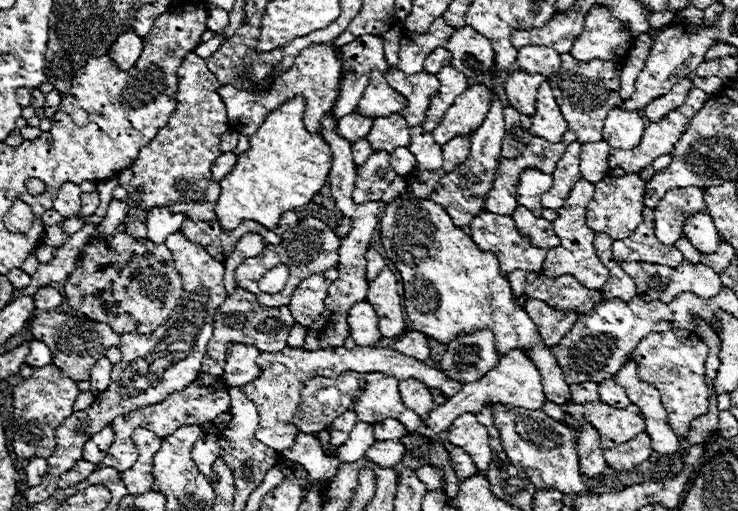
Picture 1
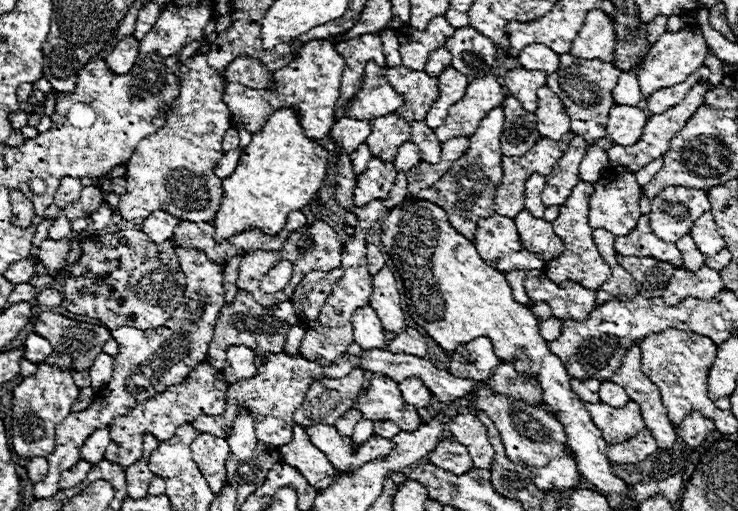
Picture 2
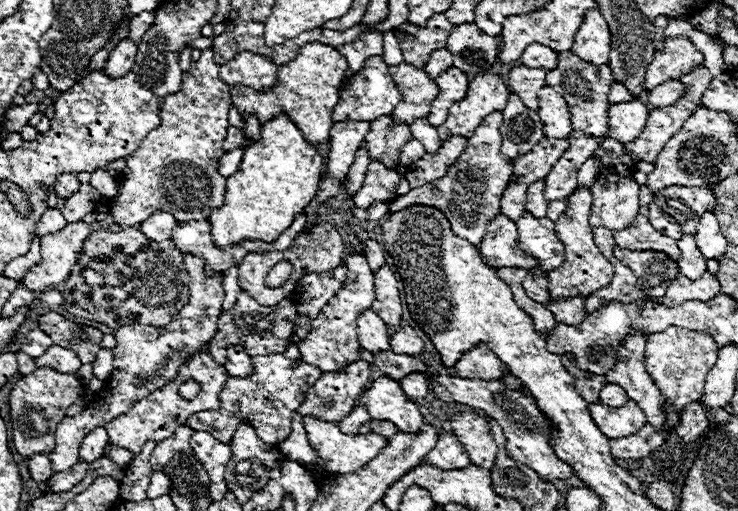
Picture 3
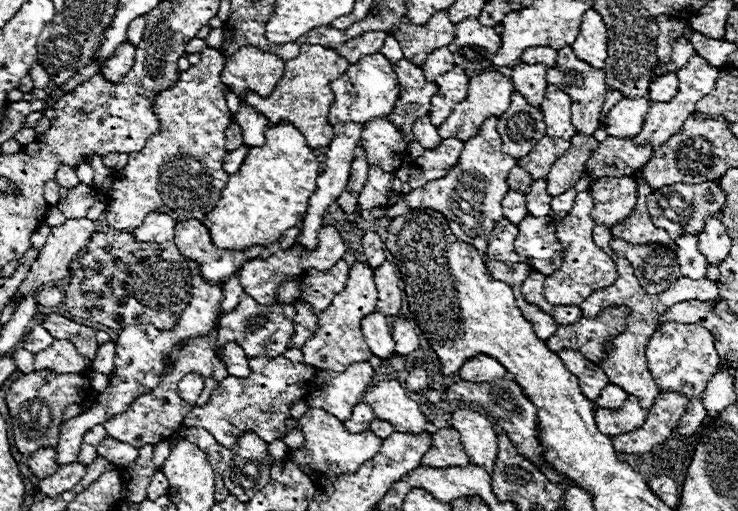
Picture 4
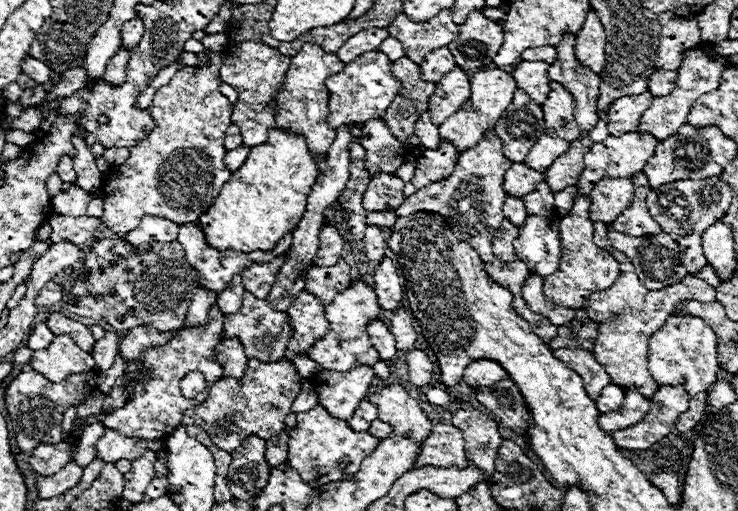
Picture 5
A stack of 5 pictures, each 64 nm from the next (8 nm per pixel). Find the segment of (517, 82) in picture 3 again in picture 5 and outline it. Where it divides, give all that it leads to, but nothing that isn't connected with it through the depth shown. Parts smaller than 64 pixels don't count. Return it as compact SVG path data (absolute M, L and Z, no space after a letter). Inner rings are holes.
M522 60L512 72L518 82L518 88L522 88L524 92L530 92L530 96L534 96L538 104L542 104L542 100L546 100L546 96L550 94L548 68L550 64L542 60L536 60L536 62Z

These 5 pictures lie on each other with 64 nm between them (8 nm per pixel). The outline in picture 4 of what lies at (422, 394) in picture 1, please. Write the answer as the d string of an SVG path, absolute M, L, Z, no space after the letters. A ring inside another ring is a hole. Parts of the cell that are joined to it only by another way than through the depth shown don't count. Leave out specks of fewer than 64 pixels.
M414 366L410 372L408 372L408 378L406 378L406 388L410 392L422 392L428 388L428 372L424 366Z

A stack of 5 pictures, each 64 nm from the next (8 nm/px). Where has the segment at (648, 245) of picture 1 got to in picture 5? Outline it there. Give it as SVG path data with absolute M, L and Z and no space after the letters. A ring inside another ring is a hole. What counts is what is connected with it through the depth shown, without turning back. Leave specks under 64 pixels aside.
M636 172L632 178L634 184L634 196L632 196L632 204L628 208L624 208L624 212L612 222L614 228L618 228L620 232L626 232L630 236L644 236L644 234L652 234L658 232L658 224L652 220L648 208L646 208L646 194L652 190L644 172Z

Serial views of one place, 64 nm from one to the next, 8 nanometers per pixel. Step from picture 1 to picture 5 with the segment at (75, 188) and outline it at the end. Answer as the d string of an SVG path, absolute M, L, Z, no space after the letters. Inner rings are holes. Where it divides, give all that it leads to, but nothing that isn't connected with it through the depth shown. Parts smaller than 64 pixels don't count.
M68 154L60 158L58 176L60 176L64 182L74 182L74 178L76 178L76 172L74 172L74 168L72 168L72 158L70 158Z

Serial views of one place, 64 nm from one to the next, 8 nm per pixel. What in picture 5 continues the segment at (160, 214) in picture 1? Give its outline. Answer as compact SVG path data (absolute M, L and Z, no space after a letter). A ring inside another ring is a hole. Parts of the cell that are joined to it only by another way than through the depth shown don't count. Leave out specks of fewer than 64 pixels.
M144 216L140 224L124 236L126 244L138 246L144 242L174 242L178 238L178 228L180 224L162 220L156 216Z

